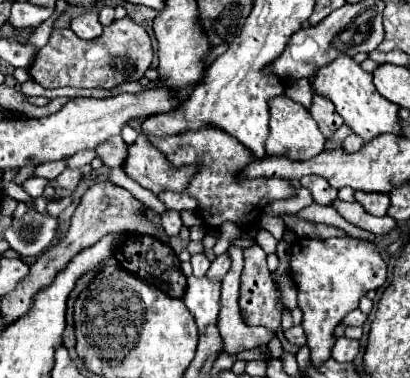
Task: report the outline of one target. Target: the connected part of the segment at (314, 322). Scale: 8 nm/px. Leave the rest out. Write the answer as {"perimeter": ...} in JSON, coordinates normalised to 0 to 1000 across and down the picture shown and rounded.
{"perimeter":[[[727,627],[707,648],[707,728],[727,759],[727,812],[737,817],[737,865],[761,923],[761,955],[805,950],[820,860],[873,812],[893,770],[922,765],[941,743],[941,696],[917,648],[859,627],[839,632],[746,632]]]}

